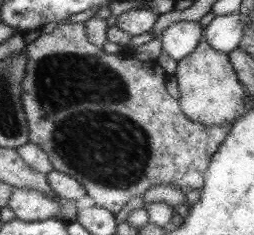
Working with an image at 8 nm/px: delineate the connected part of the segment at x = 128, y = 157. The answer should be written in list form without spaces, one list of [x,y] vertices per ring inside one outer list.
[[[65,21],[57,22],[55,29],[47,35],[41,35],[30,42],[26,47],[26,63],[24,63],[24,77],[20,81],[20,103],[22,111],[28,127],[28,141],[38,145],[47,155],[54,170],[71,177],[76,180],[84,188],[85,195],[91,197],[96,207],[101,207],[116,214],[122,206],[133,196],[142,196],[144,191],[150,186],[156,186],[160,183],[170,184],[178,187],[185,195],[192,189],[198,189],[205,183],[205,173],[208,171],[210,160],[213,159],[220,145],[224,143],[225,137],[229,135],[230,128],[233,123],[224,123],[222,125],[198,125],[197,122],[189,121],[182,109],[178,109],[178,103],[166,93],[164,85],[166,85],[166,76],[164,71],[158,67],[158,71],[154,71],[156,60],[148,59],[141,62],[136,57],[124,57],[119,53],[108,54],[101,48],[87,41],[85,35],[85,25],[82,22],[67,23]]]

